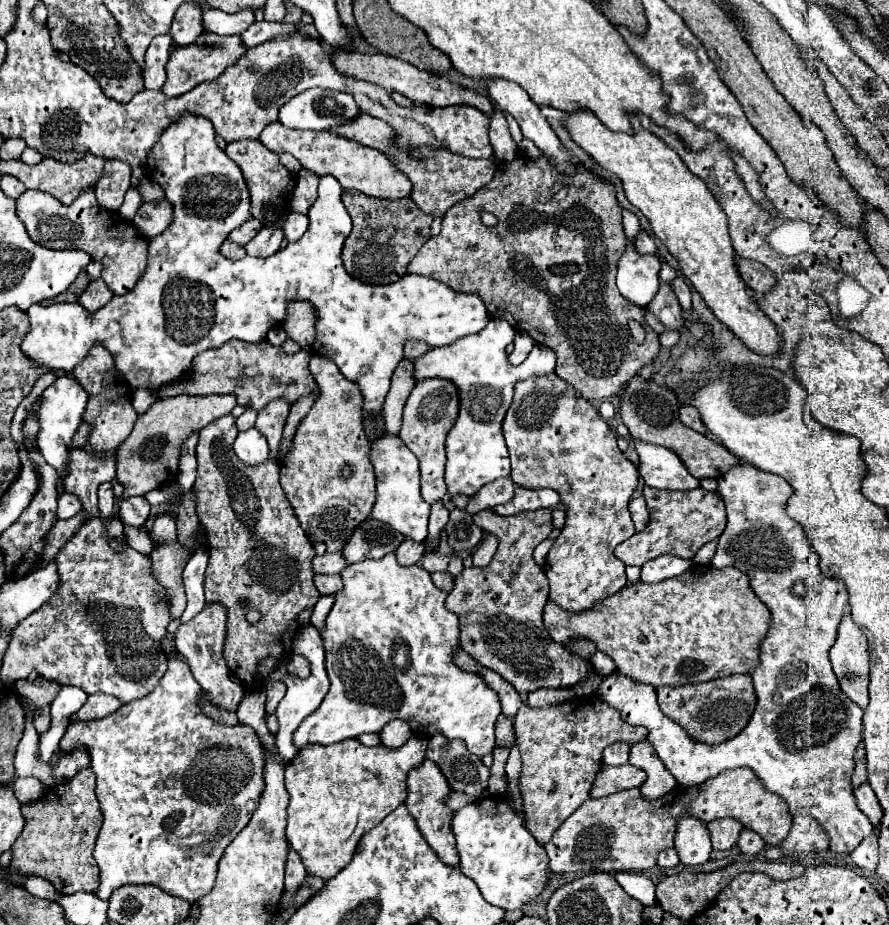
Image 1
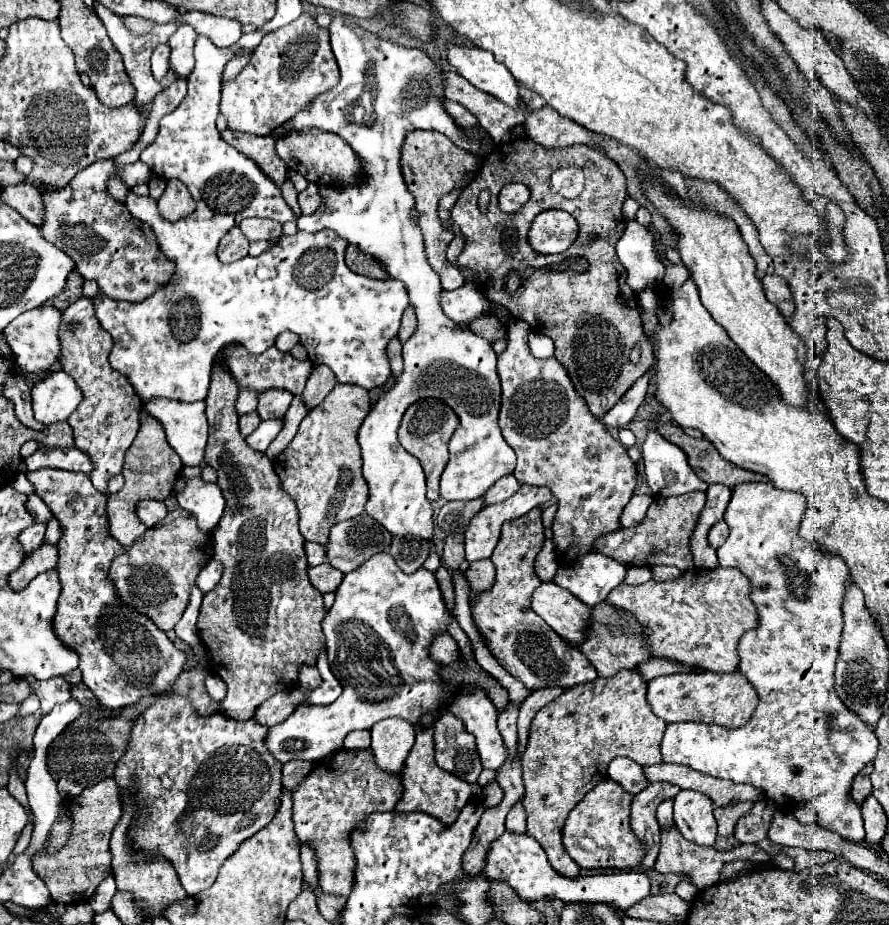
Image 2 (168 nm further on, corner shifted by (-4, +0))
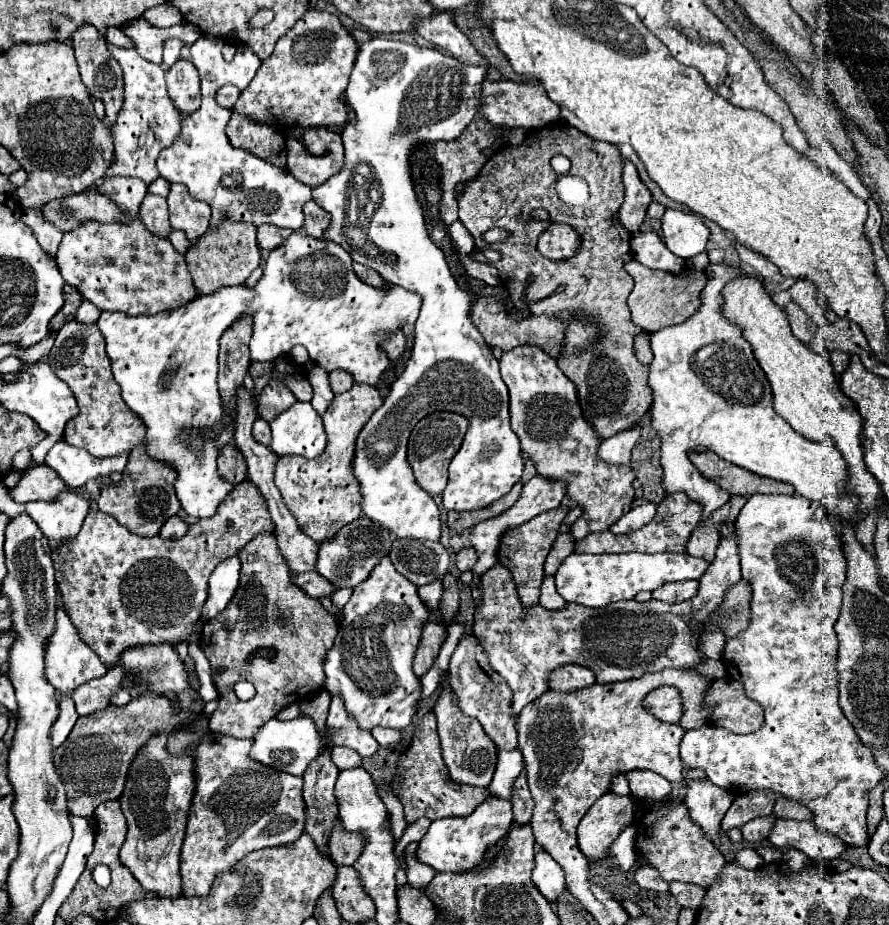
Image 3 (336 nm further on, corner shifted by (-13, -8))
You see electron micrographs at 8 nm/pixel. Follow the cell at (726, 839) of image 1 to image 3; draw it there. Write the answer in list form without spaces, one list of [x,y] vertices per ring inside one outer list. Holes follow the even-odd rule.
[[[753,790],[753,792],[737,796],[723,818],[721,828],[723,830],[735,828],[735,826],[741,828],[745,822],[749,822],[757,816],[771,816],[775,800],[777,800],[777,794],[767,792],[767,790]]]

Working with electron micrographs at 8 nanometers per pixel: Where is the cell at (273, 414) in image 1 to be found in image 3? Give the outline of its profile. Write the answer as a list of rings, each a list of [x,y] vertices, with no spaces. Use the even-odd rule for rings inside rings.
[[[271,380],[263,388],[263,392],[259,394],[257,400],[259,400],[257,412],[267,422],[273,422],[275,416],[279,416],[285,408],[289,408],[289,406],[293,406],[297,402],[293,392],[281,380]]]

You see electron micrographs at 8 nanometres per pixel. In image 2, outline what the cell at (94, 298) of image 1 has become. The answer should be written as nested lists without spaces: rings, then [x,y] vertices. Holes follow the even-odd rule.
[[[80,298],[68,310],[64,310],[60,340],[62,352],[58,362],[62,364],[62,370],[70,374],[84,392],[84,400],[68,418],[68,424],[74,430],[76,448],[90,456],[94,464],[90,472],[94,488],[98,488],[100,492],[108,492],[108,480],[122,472],[126,448],[136,438],[142,416],[142,400],[136,396],[132,384],[108,362],[112,336],[100,326],[96,318],[94,298]]]

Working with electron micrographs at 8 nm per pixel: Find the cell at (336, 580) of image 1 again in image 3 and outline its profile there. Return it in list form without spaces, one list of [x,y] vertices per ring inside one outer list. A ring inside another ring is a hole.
[[[305,572],[305,574],[295,574],[293,584],[299,586],[307,596],[311,598],[321,598],[321,596],[331,596],[335,588],[329,584],[329,580],[323,580],[323,576],[317,576],[317,572]]]

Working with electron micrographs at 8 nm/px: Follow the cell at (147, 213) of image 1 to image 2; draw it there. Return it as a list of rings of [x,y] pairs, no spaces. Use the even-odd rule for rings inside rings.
[[[168,180],[164,194],[158,200],[158,212],[168,222],[178,222],[192,214],[196,208],[190,192],[180,184],[180,180]]]

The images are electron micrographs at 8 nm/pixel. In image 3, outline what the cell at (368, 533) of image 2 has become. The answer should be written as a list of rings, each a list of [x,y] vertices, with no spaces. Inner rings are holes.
[[[359,516],[351,524],[345,524],[331,540],[323,540],[319,544],[315,572],[337,588],[345,588],[345,586],[355,588],[359,582],[363,582],[369,576],[369,572],[379,564],[379,560],[389,554],[391,542],[393,540],[389,530],[381,528],[367,516]]]

